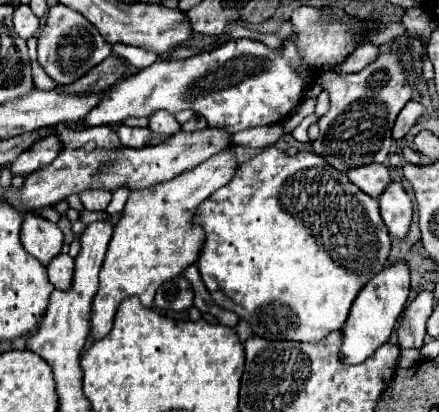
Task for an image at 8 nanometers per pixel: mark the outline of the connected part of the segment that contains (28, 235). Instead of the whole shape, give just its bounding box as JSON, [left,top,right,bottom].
[22,212,62,266]

